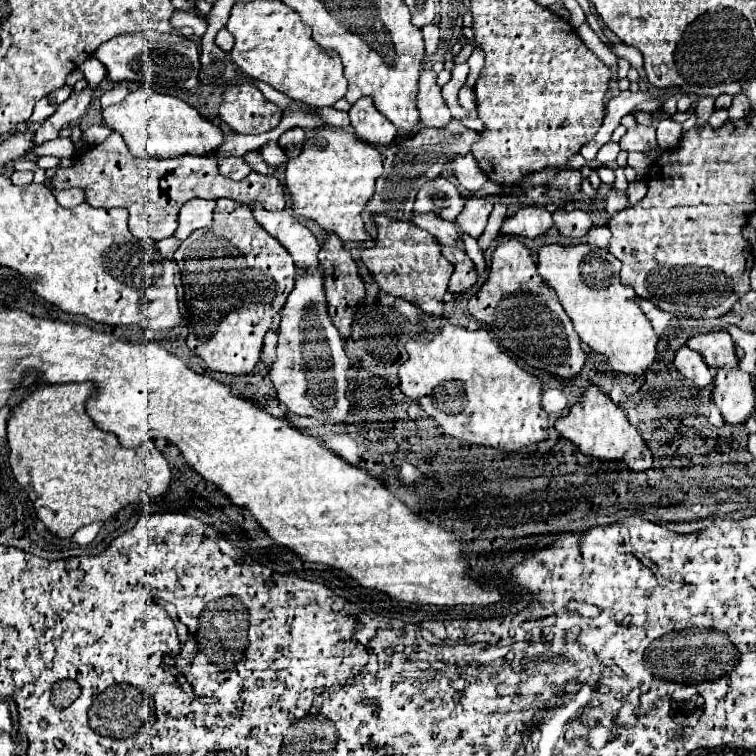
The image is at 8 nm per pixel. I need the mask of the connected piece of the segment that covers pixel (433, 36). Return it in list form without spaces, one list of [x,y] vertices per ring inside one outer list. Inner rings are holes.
[[[436,25],[422,27],[422,33],[424,33],[424,43],[426,43],[426,55],[430,57],[438,47],[438,27]]]

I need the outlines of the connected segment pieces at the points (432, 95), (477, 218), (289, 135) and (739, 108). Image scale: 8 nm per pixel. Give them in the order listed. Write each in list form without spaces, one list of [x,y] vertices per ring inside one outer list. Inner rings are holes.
[[[424,65],[420,75],[420,91],[418,91],[418,111],[420,111],[420,123],[424,127],[436,127],[442,129],[450,123],[452,115],[446,107],[440,87],[436,85],[436,73]]]
[[[470,197],[466,201],[464,211],[456,219],[458,231],[478,239],[484,233],[484,227],[486,227],[486,221],[488,221],[490,213],[492,213],[492,203],[486,197],[480,197],[480,199]]]
[[[294,127],[294,129],[286,131],[286,133],[280,137],[280,145],[284,147],[288,158],[299,155],[300,149],[304,147],[304,141],[308,141],[308,137],[306,137],[304,129],[300,129],[300,127]]]
[[[740,93],[733,97],[731,106],[728,109],[728,118],[731,120],[738,120],[745,117],[751,111],[749,99]]]

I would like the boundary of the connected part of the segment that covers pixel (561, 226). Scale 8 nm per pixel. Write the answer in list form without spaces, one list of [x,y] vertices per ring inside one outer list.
[[[560,209],[560,211],[554,211],[554,221],[556,221],[556,227],[558,227],[558,231],[560,233],[564,233],[566,237],[582,237],[582,235],[586,235],[590,229],[592,229],[592,219],[590,219],[590,215],[586,213],[586,211],[580,211],[580,209],[576,209],[576,211],[564,211],[564,209]]]

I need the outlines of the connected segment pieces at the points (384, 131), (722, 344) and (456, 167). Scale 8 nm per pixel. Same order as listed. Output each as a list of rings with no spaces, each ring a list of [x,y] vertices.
[[[368,97],[358,99],[348,111],[348,115],[352,119],[352,127],[360,137],[360,141],[388,145],[398,135],[398,129],[374,107],[372,101],[368,101]]]
[[[714,331],[714,333],[702,333],[692,339],[688,339],[688,347],[702,355],[706,365],[714,369],[734,369],[738,367],[736,357],[736,345],[726,331]]]
[[[466,153],[466,155],[456,155],[452,159],[452,173],[454,177],[458,179],[458,183],[466,189],[466,191],[478,191],[484,183],[486,183],[486,177],[484,173],[480,171],[476,159],[472,157],[472,153]]]

